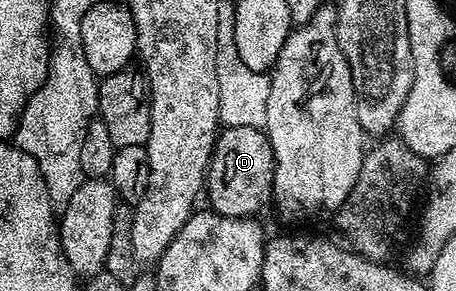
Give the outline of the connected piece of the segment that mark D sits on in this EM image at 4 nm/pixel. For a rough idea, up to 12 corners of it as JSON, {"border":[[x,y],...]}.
{"border":[[260,127],[218,131],[205,198],[224,218],[272,201],[275,157]]}

